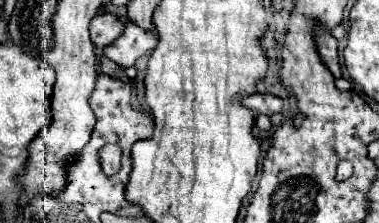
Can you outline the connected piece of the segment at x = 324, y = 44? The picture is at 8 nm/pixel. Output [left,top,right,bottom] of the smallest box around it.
[317,29,341,77]

